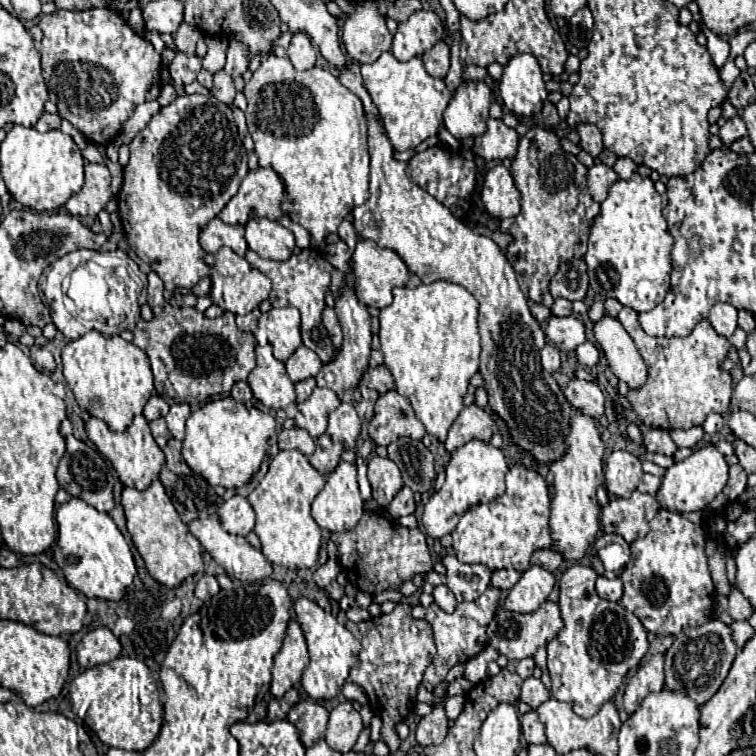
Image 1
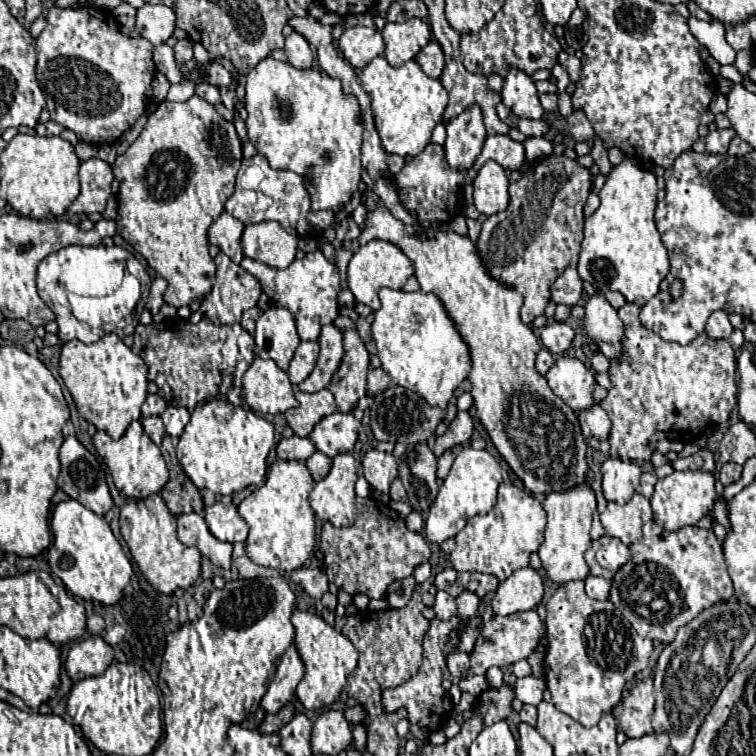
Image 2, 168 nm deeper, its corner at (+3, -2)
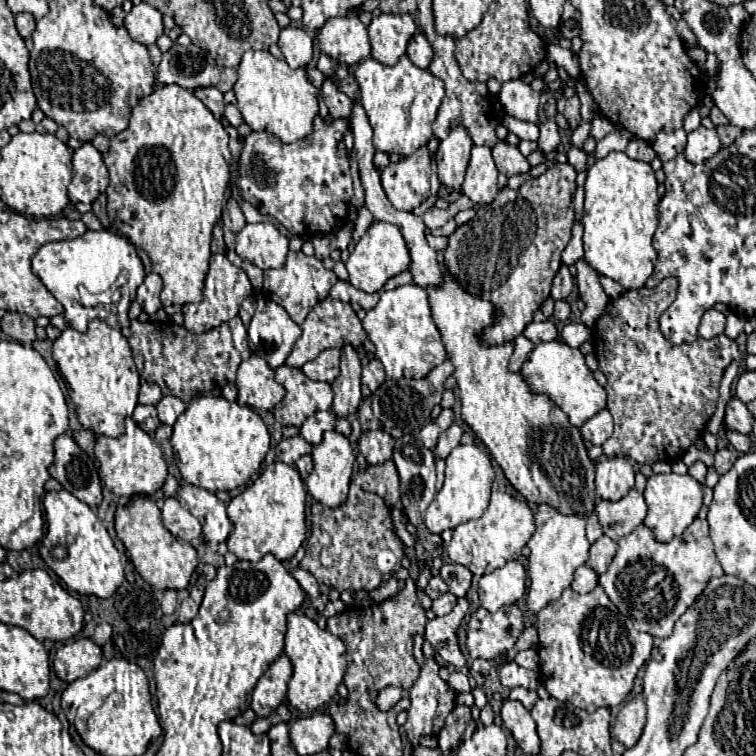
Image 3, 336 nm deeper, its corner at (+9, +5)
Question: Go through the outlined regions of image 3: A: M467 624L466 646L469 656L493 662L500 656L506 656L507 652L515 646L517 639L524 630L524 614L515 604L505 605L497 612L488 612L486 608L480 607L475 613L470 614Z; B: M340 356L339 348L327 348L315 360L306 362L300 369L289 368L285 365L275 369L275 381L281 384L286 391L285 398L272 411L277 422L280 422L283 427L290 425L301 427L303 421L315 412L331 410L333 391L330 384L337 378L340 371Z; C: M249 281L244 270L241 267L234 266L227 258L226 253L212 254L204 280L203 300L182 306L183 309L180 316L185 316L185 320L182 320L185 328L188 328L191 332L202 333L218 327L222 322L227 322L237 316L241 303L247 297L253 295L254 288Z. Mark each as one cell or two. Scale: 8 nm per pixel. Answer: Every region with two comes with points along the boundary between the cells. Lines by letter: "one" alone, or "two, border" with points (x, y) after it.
A: one
B: two, border (300, 368), (311, 379), (326, 381), (329, 384)
C: one

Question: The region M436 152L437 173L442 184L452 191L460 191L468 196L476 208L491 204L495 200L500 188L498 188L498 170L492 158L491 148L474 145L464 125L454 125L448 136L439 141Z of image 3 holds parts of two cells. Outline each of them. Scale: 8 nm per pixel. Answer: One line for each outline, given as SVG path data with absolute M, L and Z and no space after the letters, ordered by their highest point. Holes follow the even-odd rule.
M461 124L454 125L448 136L439 141L437 173L442 184L452 191L461 192L473 146L468 129Z
M474 145L470 153L469 165L461 187L461 192L468 196L478 208L488 205L495 200L500 188L498 188L498 170L492 158L491 148Z

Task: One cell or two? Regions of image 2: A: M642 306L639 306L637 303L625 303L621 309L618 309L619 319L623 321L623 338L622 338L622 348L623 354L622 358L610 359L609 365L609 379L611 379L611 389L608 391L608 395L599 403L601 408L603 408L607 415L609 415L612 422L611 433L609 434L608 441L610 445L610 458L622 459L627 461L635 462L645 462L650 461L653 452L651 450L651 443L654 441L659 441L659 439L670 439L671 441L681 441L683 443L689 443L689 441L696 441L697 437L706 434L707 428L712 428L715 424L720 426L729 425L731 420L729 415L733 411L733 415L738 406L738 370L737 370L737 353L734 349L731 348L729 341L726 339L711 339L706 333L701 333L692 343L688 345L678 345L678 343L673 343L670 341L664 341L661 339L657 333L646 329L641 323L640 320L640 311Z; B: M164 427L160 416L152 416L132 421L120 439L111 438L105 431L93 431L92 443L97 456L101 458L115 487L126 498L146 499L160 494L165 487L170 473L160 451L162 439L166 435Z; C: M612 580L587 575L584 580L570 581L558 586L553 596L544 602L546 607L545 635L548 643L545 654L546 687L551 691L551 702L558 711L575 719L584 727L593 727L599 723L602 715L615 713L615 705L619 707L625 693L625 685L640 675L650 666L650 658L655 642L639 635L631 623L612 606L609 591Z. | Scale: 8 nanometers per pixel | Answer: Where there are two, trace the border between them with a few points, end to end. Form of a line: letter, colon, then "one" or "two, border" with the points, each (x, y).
A: one
B: two, border (140, 420), (142, 429), (159, 446)
C: two, border (584, 580), (584, 592), (588, 596), (596, 600), (608, 598)

